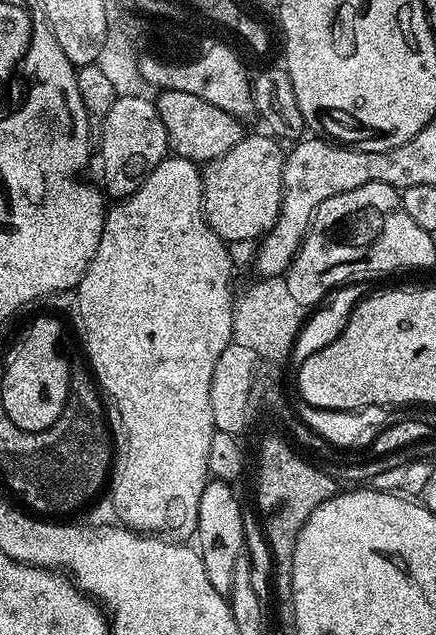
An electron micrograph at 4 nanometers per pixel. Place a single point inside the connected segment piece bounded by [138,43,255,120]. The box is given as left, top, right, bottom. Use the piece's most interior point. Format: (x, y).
(221, 79)

